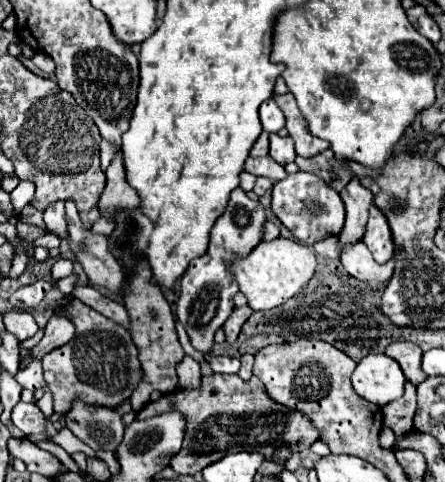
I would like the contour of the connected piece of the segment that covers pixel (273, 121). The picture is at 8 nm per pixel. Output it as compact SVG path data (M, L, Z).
M268 99L260 105L260 121L262 121L262 129L268 133L276 133L284 127L286 119L284 113L280 111L280 107L274 103L274 99Z

